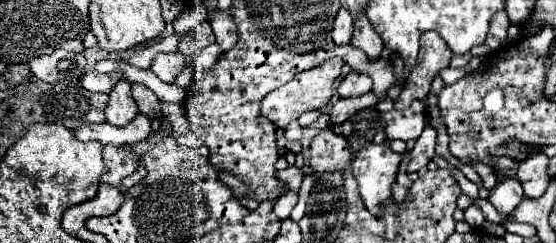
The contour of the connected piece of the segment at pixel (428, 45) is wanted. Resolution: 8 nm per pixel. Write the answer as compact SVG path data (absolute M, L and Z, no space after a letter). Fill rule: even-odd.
M426 31L420 39L420 55L418 63L404 81L402 93L398 95L394 107L396 109L408 109L412 101L416 99L426 99L430 91L430 83L436 77L436 73L444 67L450 65L452 51L448 51L448 45L436 31Z

